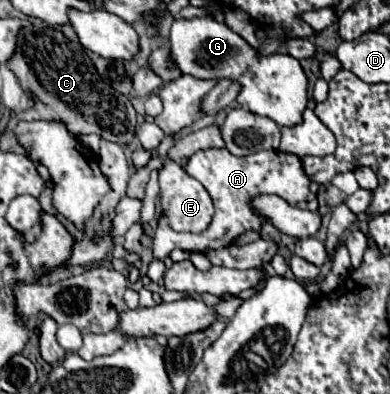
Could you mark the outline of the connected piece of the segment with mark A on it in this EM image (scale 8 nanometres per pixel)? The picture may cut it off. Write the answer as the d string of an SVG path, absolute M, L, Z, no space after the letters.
M215 148L201 150L189 158L185 172L205 186L205 190L213 198L215 216L205 232L193 234L193 232L171 230L171 226L167 222L167 214L161 212L159 226L157 226L155 236L153 236L153 258L161 260L161 262L165 258L169 258L169 254L175 248L181 248L185 252L207 254L209 250L221 250L221 248L231 246L241 234L245 234L249 230L259 232L265 224L265 218L255 214L253 206L251 206L251 198L257 198L259 194L275 194L291 206L297 206L299 202L315 200L315 194L309 190L311 180L303 172L301 160L295 154L287 154L287 152L279 152L279 150L257 152L257 154L243 156L243 158L233 156L225 148L223 150L215 150Z

